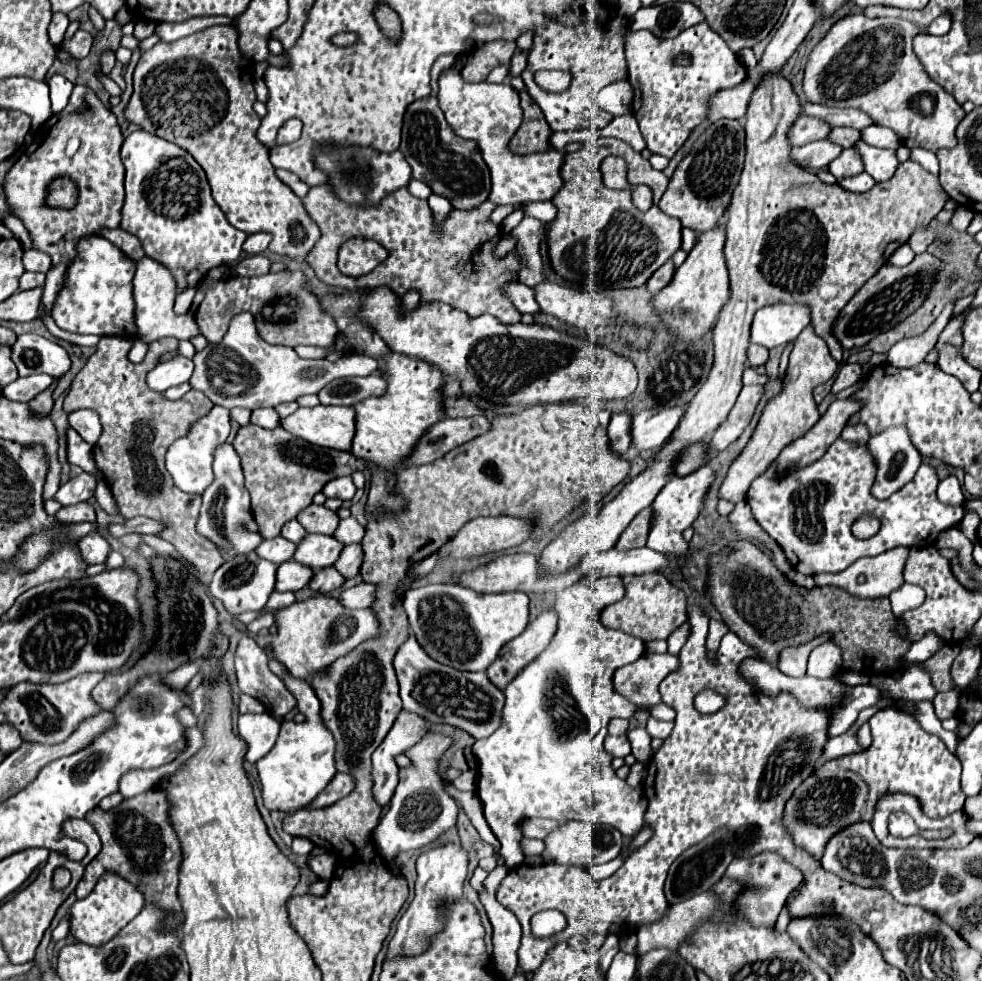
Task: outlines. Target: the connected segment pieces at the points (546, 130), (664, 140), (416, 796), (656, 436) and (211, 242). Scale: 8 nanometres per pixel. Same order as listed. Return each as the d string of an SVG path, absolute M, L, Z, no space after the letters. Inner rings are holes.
M525 92L521 98L521 108L523 108L523 124L509 144L511 150L517 154L551 150L549 138L553 132L551 132L549 124L545 124L545 118L541 116L541 108L537 108L537 104L533 104L533 98Z
M707 24L687 28L673 40L657 40L649 36L649 32L629 32L625 56L629 64L627 80L633 86L633 114L647 148L665 158L673 158L687 142L693 128L707 118L713 94L733 88L747 78L739 56ZM679 54L687 54L691 62L675 64Z
M427 730L427 734L405 752L405 755L413 761L413 766L399 768L399 784L391 798L389 810L385 812L381 824L373 830L373 840L377 844L379 856L383 856L385 860L393 860L393 856L401 850L421 848L455 826L457 804L443 790L443 782L439 776L439 760L451 746L453 746L451 736Z
M683 406L641 410L639 414L633 416L633 426L631 426L633 446L637 450L659 448L679 426L683 414L685 414Z
M137 130L129 134L123 142L123 166L125 166L125 206L121 210L123 214L121 228L131 232L143 242L145 254L165 264L173 272L177 280L177 292L195 288L211 268L231 264L239 258L241 244L245 242L247 236L243 232L237 232L227 222L225 214L211 196L211 188L203 168L187 150L155 134Z

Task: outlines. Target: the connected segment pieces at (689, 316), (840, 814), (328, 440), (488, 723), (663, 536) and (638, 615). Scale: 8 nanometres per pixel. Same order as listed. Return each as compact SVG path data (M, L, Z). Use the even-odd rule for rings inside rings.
M723 216L723 220L719 220L719 224L713 230L701 232L697 236L693 252L689 252L687 260L677 268L671 284L667 288L663 288L661 292L657 292L653 298L653 306L663 310L661 316L665 318L669 332L673 332L681 340L699 340L705 332L709 332L713 328L723 304L729 298L729 278L727 278L727 268L725 268L725 258L723 258L723 244L725 244L725 216Z
M893 708L877 712L869 720L873 744L867 752L849 754L825 762L817 772L797 788L785 808L785 826L795 844L821 860L825 840L849 822L871 820L875 802L885 792L909 792L921 800L929 818L943 818L963 808L966 795L961 789L962 765L945 748L943 740L925 732L913 716Z
M323 404L315 408L299 408L295 414L283 418L281 426L311 444L351 452L351 440L355 436L355 410L349 406Z
M413 634L399 648L399 652L395 656L395 672L397 672L397 678L399 678L399 686L401 686L403 708L407 712L413 712L413 714L417 712L417 716L425 718L429 724L451 724L451 726L457 726L457 728L469 732L475 740L491 736L501 726L505 694L493 682L489 682L487 674L485 672L461 672L461 670L449 668L449 666L443 666L443 664L431 660L423 652L423 648L417 644L417 640L413 640Z
M703 466L685 478L673 476L673 480L665 484L665 488L659 492L659 496L653 502L653 530L649 532L647 548L661 554L671 554L673 558L683 558L683 554L689 548L689 542L683 538L683 530L689 528L693 520L699 516L699 512L703 510L705 496L713 480L715 480L715 472L709 466Z
M649 572L639 576L623 576L623 584L627 594L617 604L611 604L603 612L603 624L613 630L623 630L641 638L643 642L649 640L667 640L671 632L675 632L681 624L687 622L687 598L685 592L673 586L663 574Z

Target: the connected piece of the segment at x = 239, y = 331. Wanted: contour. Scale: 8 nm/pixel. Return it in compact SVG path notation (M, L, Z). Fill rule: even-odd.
M241 312L233 318L225 340L219 344L207 344L203 352L193 356L195 372L189 384L195 390L205 392L205 396L223 408L261 408L279 406L283 402L293 402L305 394L317 394L329 382L347 376L369 376L379 364L367 356L345 356L337 362L329 360L303 360L289 346L271 346L261 336L257 336L253 316Z

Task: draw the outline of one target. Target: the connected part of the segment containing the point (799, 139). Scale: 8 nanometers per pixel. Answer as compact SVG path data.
M801 114L799 120L793 124L793 128L789 132L789 138L791 138L791 144L793 146L803 146L807 142L827 138L831 130L833 130L833 126L827 124L825 120L815 118L815 116L803 116Z

